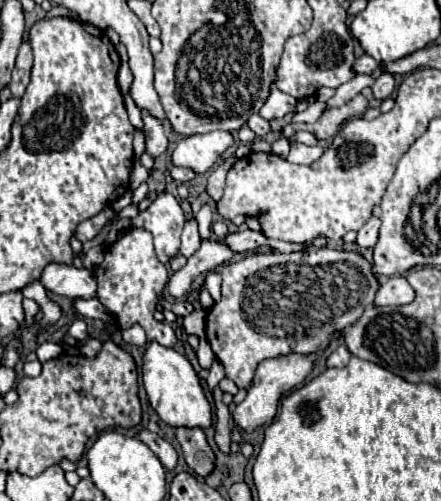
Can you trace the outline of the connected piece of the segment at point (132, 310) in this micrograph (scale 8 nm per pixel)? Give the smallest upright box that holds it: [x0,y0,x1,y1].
[94,228,174,348]

